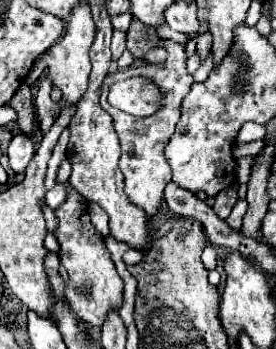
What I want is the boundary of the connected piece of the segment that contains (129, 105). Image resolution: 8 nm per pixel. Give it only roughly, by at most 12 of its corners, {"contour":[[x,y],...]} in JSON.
{"contour":[[148,78],[114,82],[110,106],[132,116],[160,110],[162,92]]}

